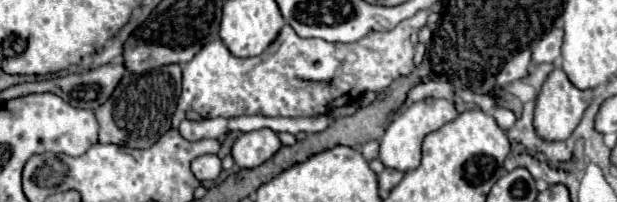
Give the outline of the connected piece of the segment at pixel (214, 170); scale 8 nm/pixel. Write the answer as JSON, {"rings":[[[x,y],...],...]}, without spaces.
{"rings":[[[206,154],[206,156],[200,156],[192,162],[192,174],[198,180],[216,180],[220,176],[220,172],[222,172],[222,166],[220,166],[218,156]]]}

